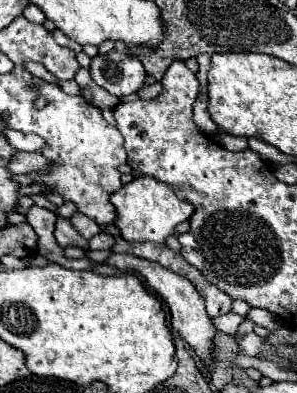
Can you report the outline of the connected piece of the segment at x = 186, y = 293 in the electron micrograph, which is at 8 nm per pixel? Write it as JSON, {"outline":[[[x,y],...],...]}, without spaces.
{"outline":[[[113,253],[109,259],[107,259],[109,265],[121,269],[121,271],[135,271],[135,273],[141,273],[147,281],[147,285],[159,295],[165,299],[165,303],[169,305],[171,309],[171,327],[191,345],[191,349],[195,351],[195,355],[201,359],[203,365],[209,365],[213,361],[213,353],[211,353],[211,347],[213,347],[213,339],[215,339],[215,325],[213,325],[213,319],[207,315],[205,311],[205,301],[203,297],[197,293],[197,289],[181,275],[161,267],[159,263],[153,263],[153,261],[147,261],[147,259],[141,259],[141,257],[135,257],[135,255],[129,255],[129,253]]]}

